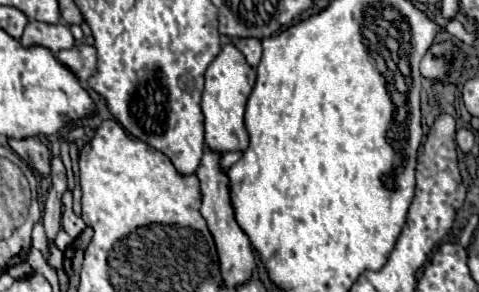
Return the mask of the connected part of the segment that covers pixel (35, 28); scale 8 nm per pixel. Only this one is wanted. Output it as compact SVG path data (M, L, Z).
M29 22L23 30L23 36L19 40L25 48L39 44L49 48L53 54L65 50L65 48L73 48L73 34L69 30L69 26L57 22L57 24L45 24L45 22Z

